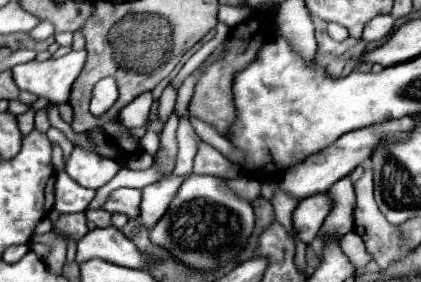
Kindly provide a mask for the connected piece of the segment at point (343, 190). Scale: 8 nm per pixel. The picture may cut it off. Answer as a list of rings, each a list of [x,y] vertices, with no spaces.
[[[342,177],[340,181],[336,181],[326,191],[326,195],[332,201],[332,209],[320,233],[342,237],[354,229],[354,187],[350,177]]]

